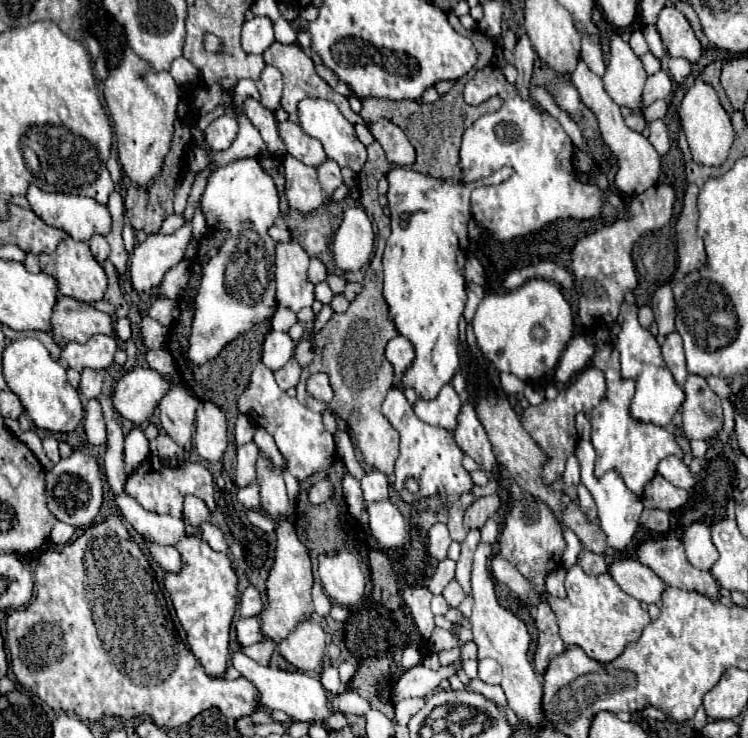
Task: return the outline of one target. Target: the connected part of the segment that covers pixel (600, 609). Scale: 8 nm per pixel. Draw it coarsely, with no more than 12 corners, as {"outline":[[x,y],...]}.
{"outline":[[608,574],[548,596],[566,646],[610,662],[650,624]]}

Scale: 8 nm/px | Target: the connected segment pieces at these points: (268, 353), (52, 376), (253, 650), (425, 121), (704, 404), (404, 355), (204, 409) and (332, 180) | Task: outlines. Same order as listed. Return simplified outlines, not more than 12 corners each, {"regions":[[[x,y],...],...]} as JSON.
{"regions":[[[270,330],[262,344],[262,364],[274,372],[292,358],[294,342]],[[36,338],[10,342],[4,378],[38,428],[84,416],[66,368]],[[270,639],[241,648],[263,666],[269,665],[277,643]],[[462,78],[436,104],[364,98],[394,122],[416,150],[409,166],[430,176],[460,176],[462,132],[502,100],[468,106]],[[700,376],[684,384],[682,430],[710,440],[722,428],[722,402]],[[404,336],[386,344],[386,360],[394,374],[402,372],[414,360],[414,348]],[[198,405],[194,446],[208,462],[226,452],[226,416]],[[334,160],[318,166],[322,190],[332,194],[342,186],[340,166]]]}

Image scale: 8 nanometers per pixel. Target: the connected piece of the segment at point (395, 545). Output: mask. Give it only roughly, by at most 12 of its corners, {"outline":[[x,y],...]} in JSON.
{"outline":[[390,500],[368,506],[370,532],[386,550],[408,542],[406,522]]}

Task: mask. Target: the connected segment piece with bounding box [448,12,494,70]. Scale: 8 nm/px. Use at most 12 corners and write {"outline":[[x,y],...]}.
{"outline":[[448,14],[452,28],[470,38],[478,50],[474,70],[492,64],[494,42],[486,34],[462,28],[458,16]]}

